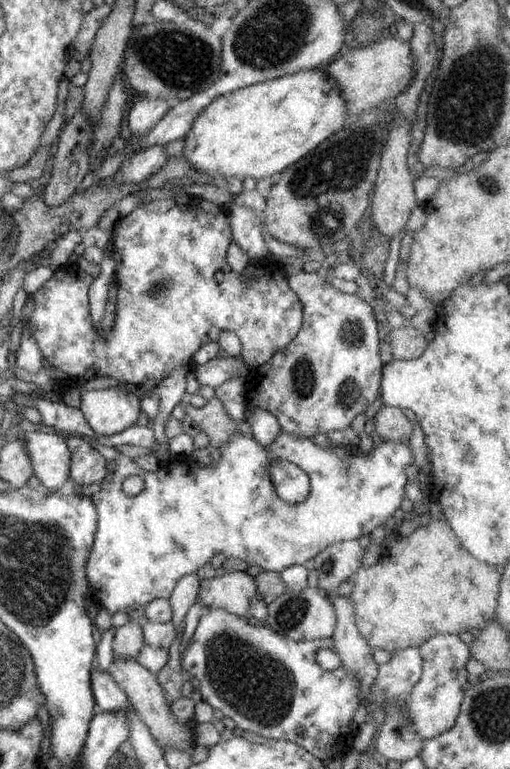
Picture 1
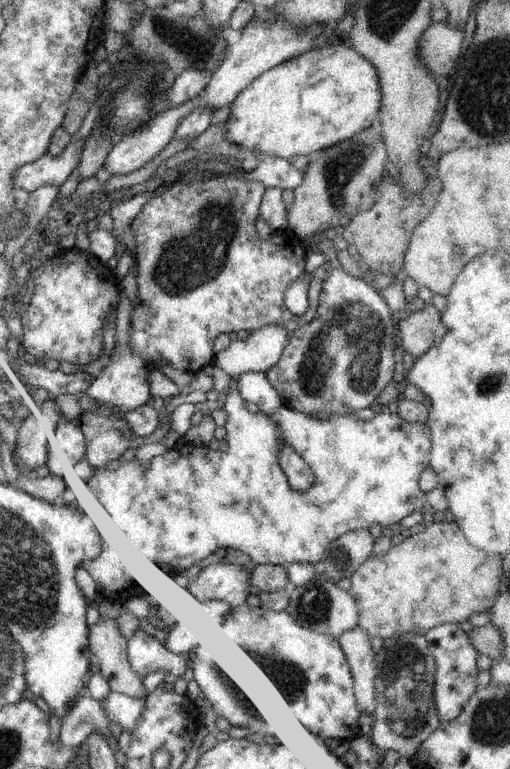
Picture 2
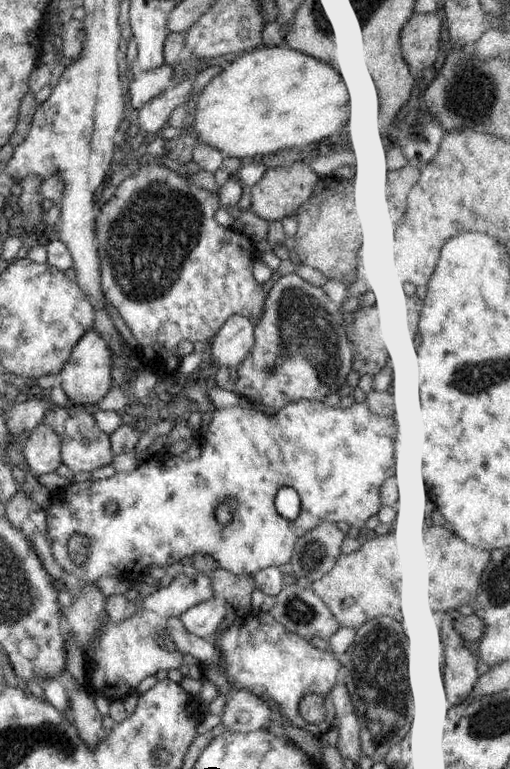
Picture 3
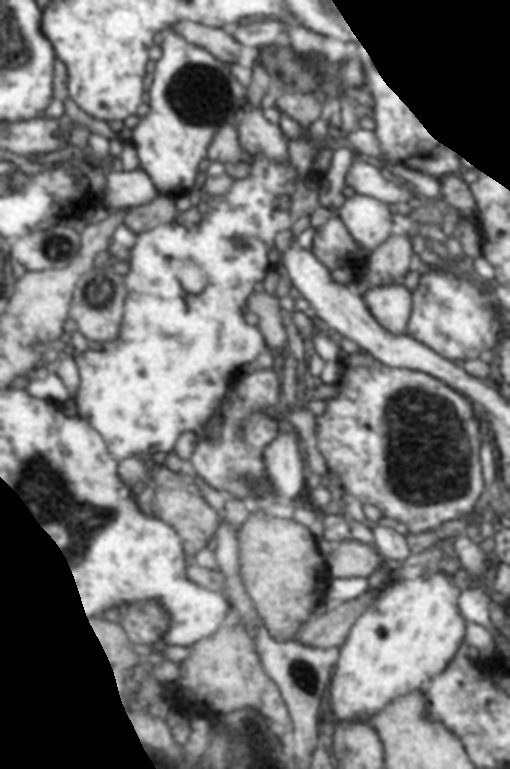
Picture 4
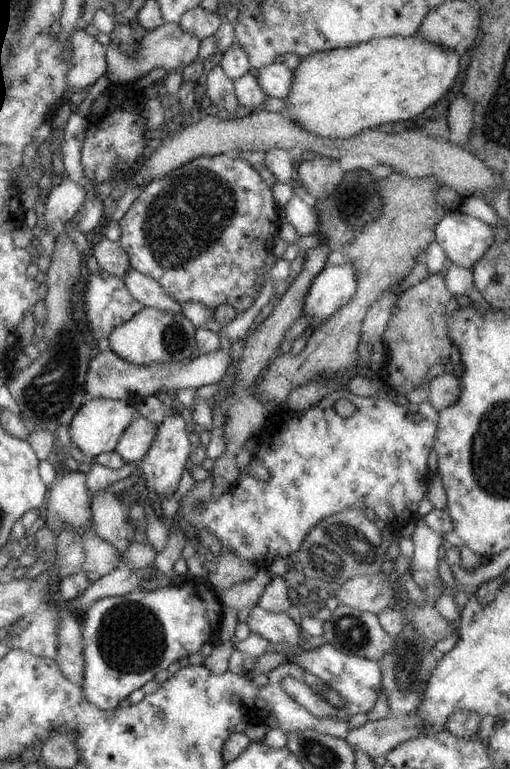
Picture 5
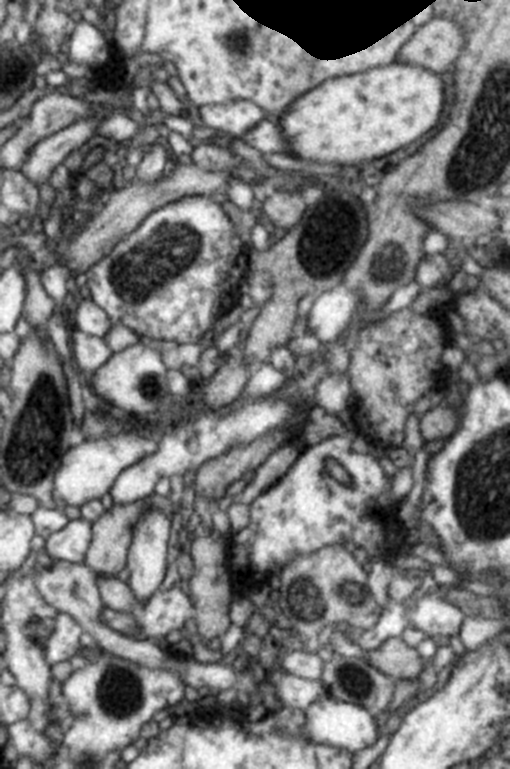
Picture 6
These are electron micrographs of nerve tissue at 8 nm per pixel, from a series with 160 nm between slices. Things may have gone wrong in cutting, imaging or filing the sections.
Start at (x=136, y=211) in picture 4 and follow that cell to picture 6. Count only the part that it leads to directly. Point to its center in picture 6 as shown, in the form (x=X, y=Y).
(x=210, y=585)

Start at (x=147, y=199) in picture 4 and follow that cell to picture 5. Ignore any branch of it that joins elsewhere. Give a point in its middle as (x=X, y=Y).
(x=272, y=626)

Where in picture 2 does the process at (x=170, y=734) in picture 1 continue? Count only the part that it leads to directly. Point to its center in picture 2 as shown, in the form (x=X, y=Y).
(x=108, y=648)

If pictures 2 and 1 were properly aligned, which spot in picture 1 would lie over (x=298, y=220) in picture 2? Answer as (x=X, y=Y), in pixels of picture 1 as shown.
(x=281, y=228)

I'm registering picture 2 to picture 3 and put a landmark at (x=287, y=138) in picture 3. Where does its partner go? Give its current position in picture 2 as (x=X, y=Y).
(x=340, y=132)

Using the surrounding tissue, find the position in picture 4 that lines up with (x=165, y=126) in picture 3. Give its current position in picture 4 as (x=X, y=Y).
(x=478, y=537)

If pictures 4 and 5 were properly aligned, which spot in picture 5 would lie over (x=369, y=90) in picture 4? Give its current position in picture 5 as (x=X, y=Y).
(x=2, y=530)

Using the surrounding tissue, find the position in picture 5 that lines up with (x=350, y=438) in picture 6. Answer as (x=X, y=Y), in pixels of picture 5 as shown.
(x=369, y=396)

